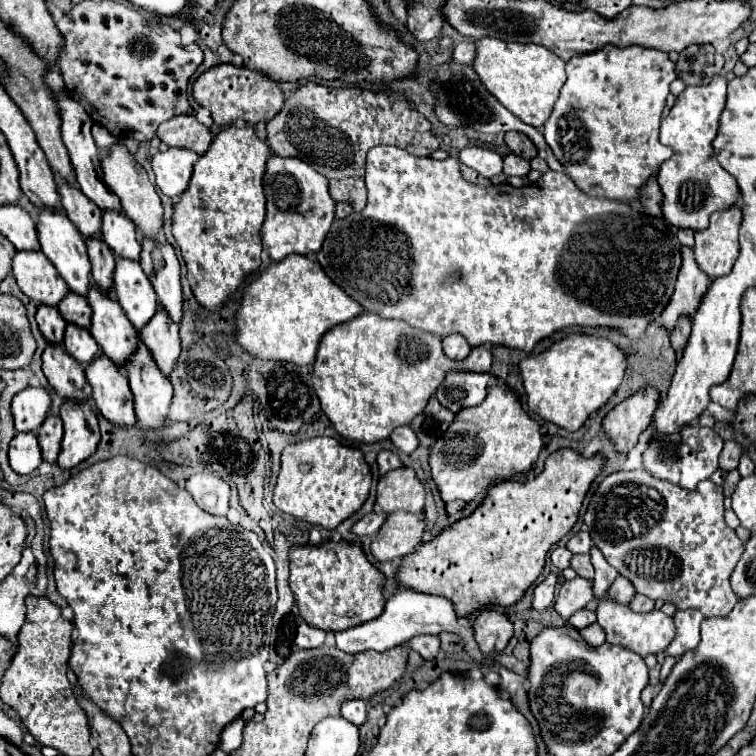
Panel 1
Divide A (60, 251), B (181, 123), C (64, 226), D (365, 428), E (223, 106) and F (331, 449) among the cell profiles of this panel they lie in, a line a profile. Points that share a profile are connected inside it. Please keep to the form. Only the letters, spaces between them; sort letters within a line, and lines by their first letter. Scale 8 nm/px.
A C
B
D
E
F

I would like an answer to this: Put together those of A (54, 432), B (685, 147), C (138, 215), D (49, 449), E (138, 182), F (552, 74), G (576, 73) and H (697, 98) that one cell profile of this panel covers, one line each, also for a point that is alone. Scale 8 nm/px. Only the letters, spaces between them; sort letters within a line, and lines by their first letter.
A D
B H
C E
F
G

